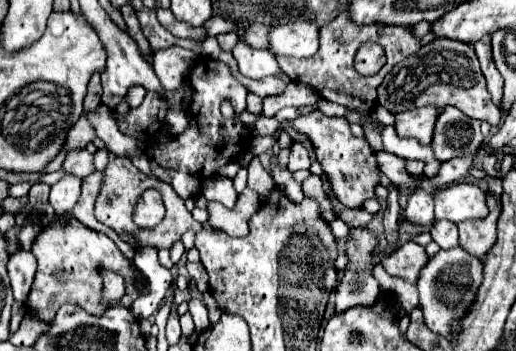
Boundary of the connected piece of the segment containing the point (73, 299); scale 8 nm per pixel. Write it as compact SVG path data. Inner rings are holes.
M66 213L66 219L56 219L54 223L50 223L50 225L46 225L42 231L40 231L40 235L36 237L36 241L34 241L34 247L32 247L32 253L36 255L36 259L38 259L38 271L36 271L36 277L34 277L34 283L32 283L32 291L30 291L30 295L28 295L28 301L26 301L26 307L28 309L34 309L36 313L38 313L38 317L40 319L44 319L44 321L52 321L54 319L54 315L56 315L56 311L64 305L64 303L74 303L74 305L80 305L84 311L88 311L88 313L92 313L92 315L104 315L106 313L106 309L110 309L110 307L126 307L126 309L130 309L132 307L132 303L138 299L138 297L142 297L142 295L146 295L146 293L150 293L150 283L148 283L148 279L142 275L142 271L128 259L128 257L124 257L122 253L120 253L120 249L116 247L116 243L110 239L110 237L106 237L106 235L102 235L102 233L98 233L98 231L92 231L92 229L88 229L86 225L82 225L72 213ZM102 269L106 269L106 271L114 271L114 273L120 273L122 277L124 277L124 281L126 281L126 293L124 293L124 297L122 299L118 299L118 301L114 301L114 303L110 303L110 301L102 301L102 289L104 289L104 283L102 283ZM142 281L146 281L146 293L138 293L138 285L142 285Z

